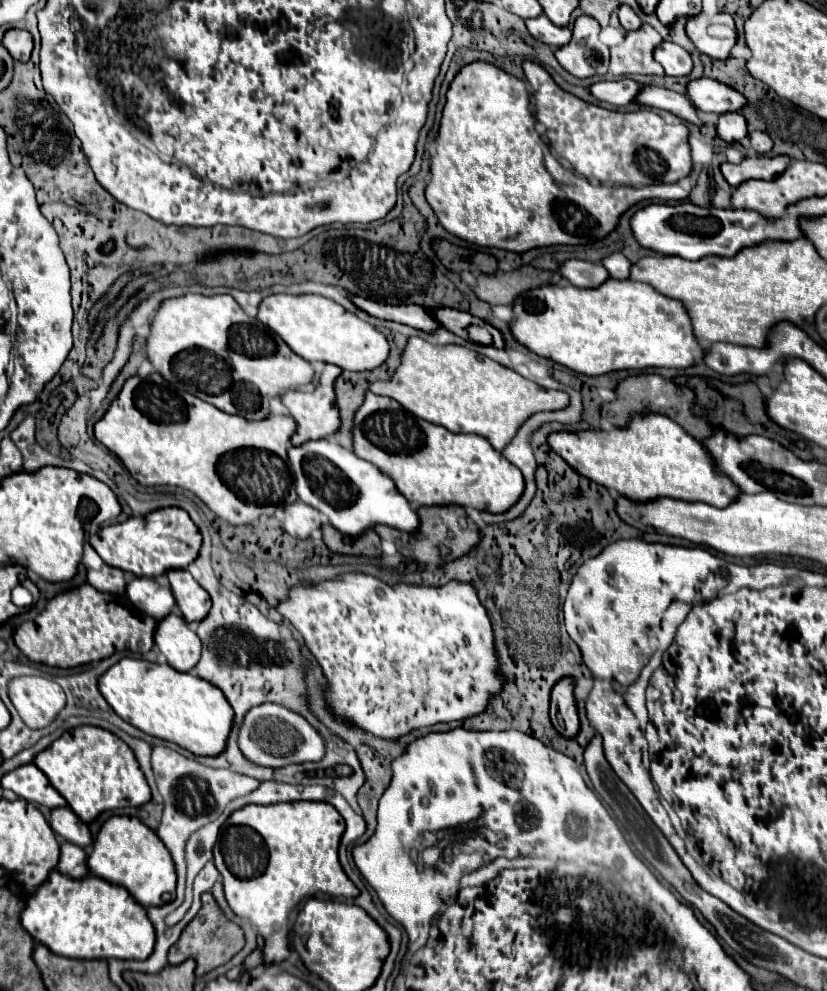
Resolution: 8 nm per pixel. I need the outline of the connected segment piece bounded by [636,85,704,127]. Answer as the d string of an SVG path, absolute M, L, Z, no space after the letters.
M646 85L640 95L636 97L636 103L640 105L648 105L648 107L656 107L656 109L666 109L670 113L674 113L676 117L694 123L698 127L702 127L702 119L698 117L696 107L692 107L692 103L688 103L686 95L680 95L676 91L670 89L662 89L662 87L652 87Z

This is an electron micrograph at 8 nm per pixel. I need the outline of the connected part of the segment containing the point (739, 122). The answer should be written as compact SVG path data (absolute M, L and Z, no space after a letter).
M724 113L724 115L720 115L718 135L728 143L742 141L744 137L748 137L748 123L746 123L744 115L742 113Z

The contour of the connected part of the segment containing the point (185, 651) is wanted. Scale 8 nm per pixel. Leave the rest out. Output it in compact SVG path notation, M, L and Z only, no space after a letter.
M176 611L158 621L154 645L176 671L192 671L200 659L200 639Z

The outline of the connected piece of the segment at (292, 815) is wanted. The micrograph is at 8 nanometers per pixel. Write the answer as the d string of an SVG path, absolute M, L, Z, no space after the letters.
M296 801L296 803L278 803L278 805L246 805L238 811L234 811L226 823L224 823L224 829L222 829L222 837L220 837L220 853L222 853L222 861L224 865L218 865L220 867L220 873L222 873L222 883L224 883L224 895L226 895L226 901L230 905L230 909L238 915L238 917L244 917L248 919L252 925L258 927L258 935L266 939L266 945L262 949L262 957L264 957L264 963L280 963L284 959L288 959L290 955L290 947L288 947L288 915L290 915L290 909L302 899L302 897L312 897L316 893L326 893L330 897L356 897L358 895L358 889L356 885L346 877L346 873L342 871L340 867L340 861L338 861L338 843L340 843L340 837L344 833L344 819L340 817L340 813L328 805L328 803L314 803L314 801Z

